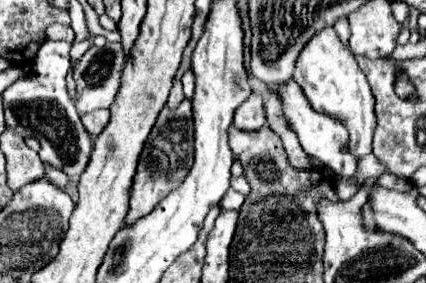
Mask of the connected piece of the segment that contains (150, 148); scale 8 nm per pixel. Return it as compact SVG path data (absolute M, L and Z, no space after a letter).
M183 100L183 104L177 110L169 110L167 106L161 110L155 128L151 130L145 148L141 152L141 160L137 166L137 174L133 176L133 186L131 186L131 202L129 202L129 212L125 218L125 226L131 226L135 220L147 216L171 188L177 188L187 172L191 170L193 164L193 116L191 116L191 102Z

